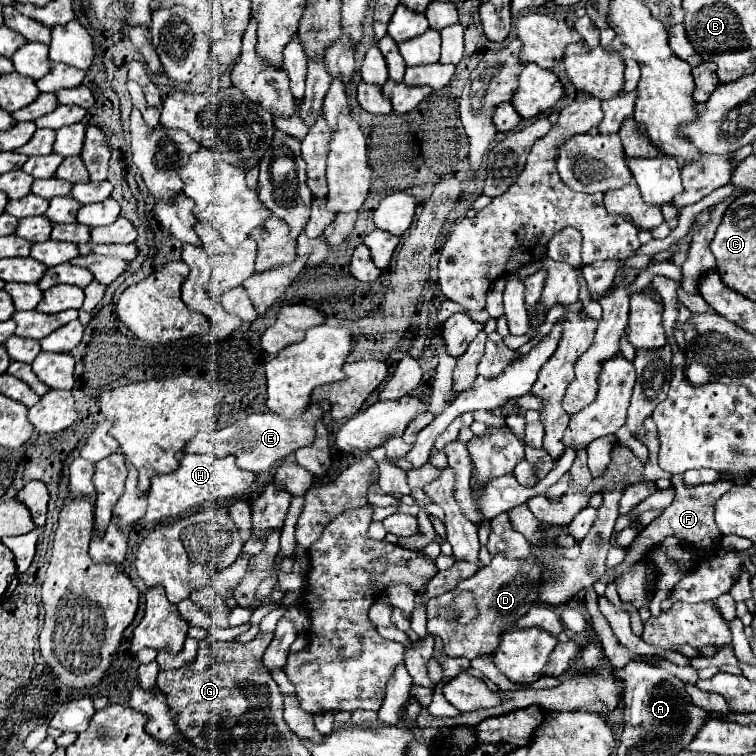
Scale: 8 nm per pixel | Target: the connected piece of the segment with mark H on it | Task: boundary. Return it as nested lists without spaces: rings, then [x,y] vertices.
[[[185,453],[177,471],[167,473],[167,475],[155,473],[151,477],[151,489],[147,493],[147,513],[141,519],[141,523],[151,523],[151,521],[167,519],[167,517],[177,517],[177,515],[185,513],[187,509],[197,507],[197,505],[201,505],[209,499],[227,499],[227,497],[239,495],[253,485],[255,477],[257,475],[251,473],[251,471],[241,471],[235,465],[233,455],[229,455],[225,459],[219,459],[213,453],[205,453],[205,455]]]

